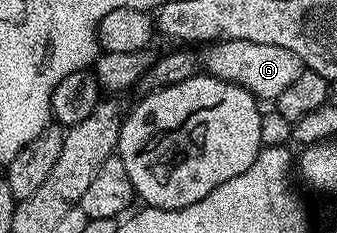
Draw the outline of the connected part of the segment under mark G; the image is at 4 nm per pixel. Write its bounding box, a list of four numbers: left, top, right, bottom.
[200,40,304,102]

